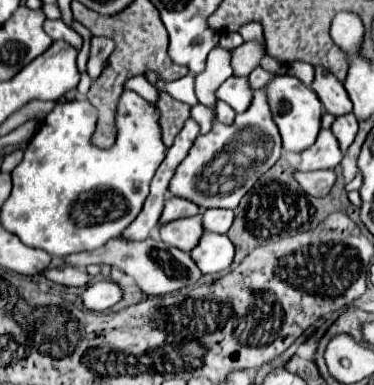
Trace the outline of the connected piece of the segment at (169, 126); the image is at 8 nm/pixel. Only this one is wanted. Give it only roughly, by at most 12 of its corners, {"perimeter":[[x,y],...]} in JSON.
{"perimeter":[[161,93],[163,141],[169,147],[189,119],[189,105]]}

